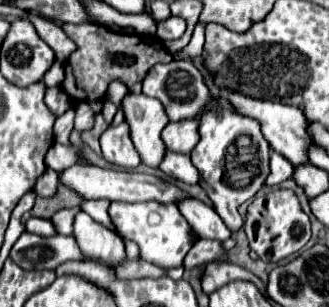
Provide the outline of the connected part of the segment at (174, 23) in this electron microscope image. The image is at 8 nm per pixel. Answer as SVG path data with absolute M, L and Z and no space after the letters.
M169 16L167 20L157 22L157 38L161 40L177 40L185 32L185 20Z

